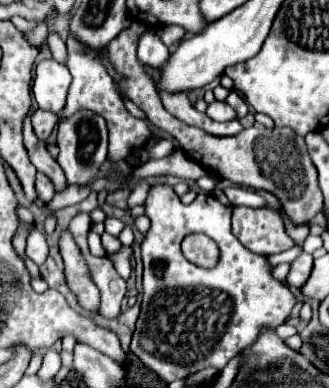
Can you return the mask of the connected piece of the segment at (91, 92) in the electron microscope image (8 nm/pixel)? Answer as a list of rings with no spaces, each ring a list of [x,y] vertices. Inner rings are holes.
[[[73,35],[67,37],[67,49],[69,49],[69,61],[67,61],[67,67],[73,75],[73,83],[71,83],[71,89],[69,89],[69,95],[67,95],[67,105],[65,109],[61,111],[59,117],[67,117],[67,115],[73,115],[77,109],[91,109],[99,115],[105,117],[107,121],[107,127],[109,127],[109,159],[125,159],[131,151],[139,149],[147,137],[151,137],[149,129],[147,129],[147,123],[141,121],[141,119],[135,119],[125,107],[123,107],[123,101],[121,101],[121,95],[117,91],[117,85],[113,81],[113,77],[107,73],[105,65],[101,61],[89,61],[89,53],[85,47],[89,45],[81,45],[81,41],[77,41]]]

